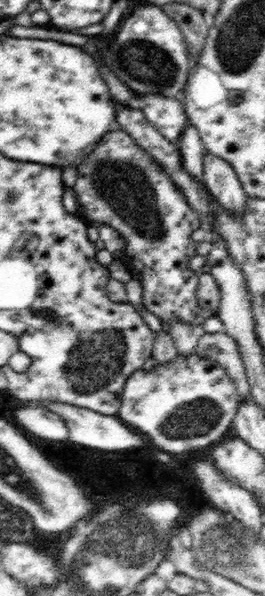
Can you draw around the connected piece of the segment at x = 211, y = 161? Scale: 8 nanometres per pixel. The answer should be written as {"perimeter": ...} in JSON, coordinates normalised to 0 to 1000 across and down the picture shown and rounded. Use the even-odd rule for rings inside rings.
{"perimeter":[[[792,260],[770,262],[766,302],[785,320],[834,342],[853,357],[902,364],[928,347],[936,329],[875,279],[845,268]]]}

